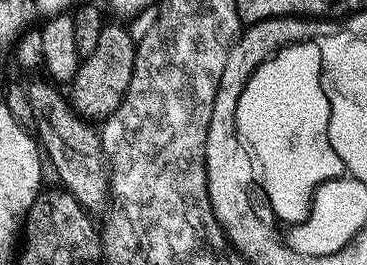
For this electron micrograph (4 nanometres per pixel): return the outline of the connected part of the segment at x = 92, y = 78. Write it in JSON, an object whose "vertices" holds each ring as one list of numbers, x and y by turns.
{"vertices":[[107,24,100,31,100,43,96,43,96,51,92,55,81,58,78,70,68,90,68,100,73,110,83,119,98,123,116,111,128,91,128,83,132,83,132,67,134,66,135,38,131,37,129,28]]}

